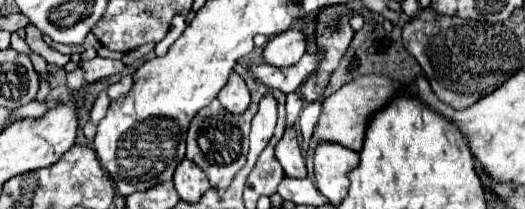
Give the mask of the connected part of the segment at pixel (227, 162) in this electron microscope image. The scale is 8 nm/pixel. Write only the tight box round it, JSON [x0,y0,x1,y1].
[187,63,285,188]

